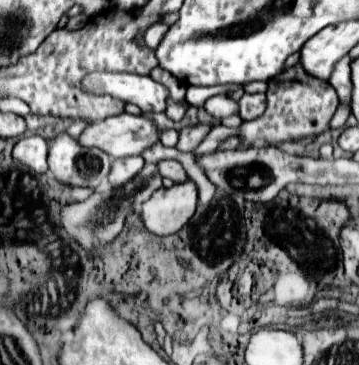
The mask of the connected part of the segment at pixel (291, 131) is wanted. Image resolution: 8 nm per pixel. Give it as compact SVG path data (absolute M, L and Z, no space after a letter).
M294 64L292 68L284 70L278 74L278 78L268 80L268 90L266 90L266 112L250 122L242 122L238 128L226 128L222 124L214 126L210 134L202 140L202 144L194 150L194 154L208 154L216 152L220 144L232 136L240 138L246 148L252 148L256 144L266 144L266 146L280 146L284 142L296 142L302 138L316 138L324 132L330 130L330 120L338 108L338 94L330 86L330 82L318 80L310 76L302 64Z

